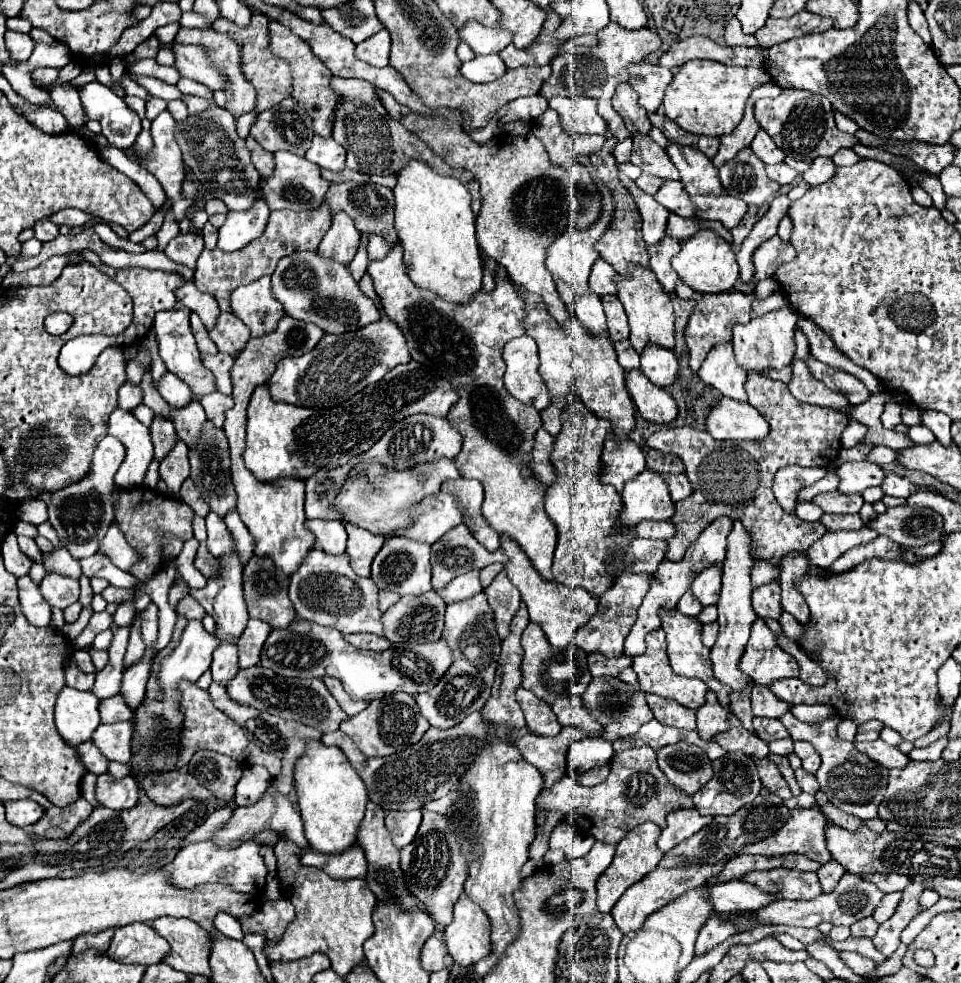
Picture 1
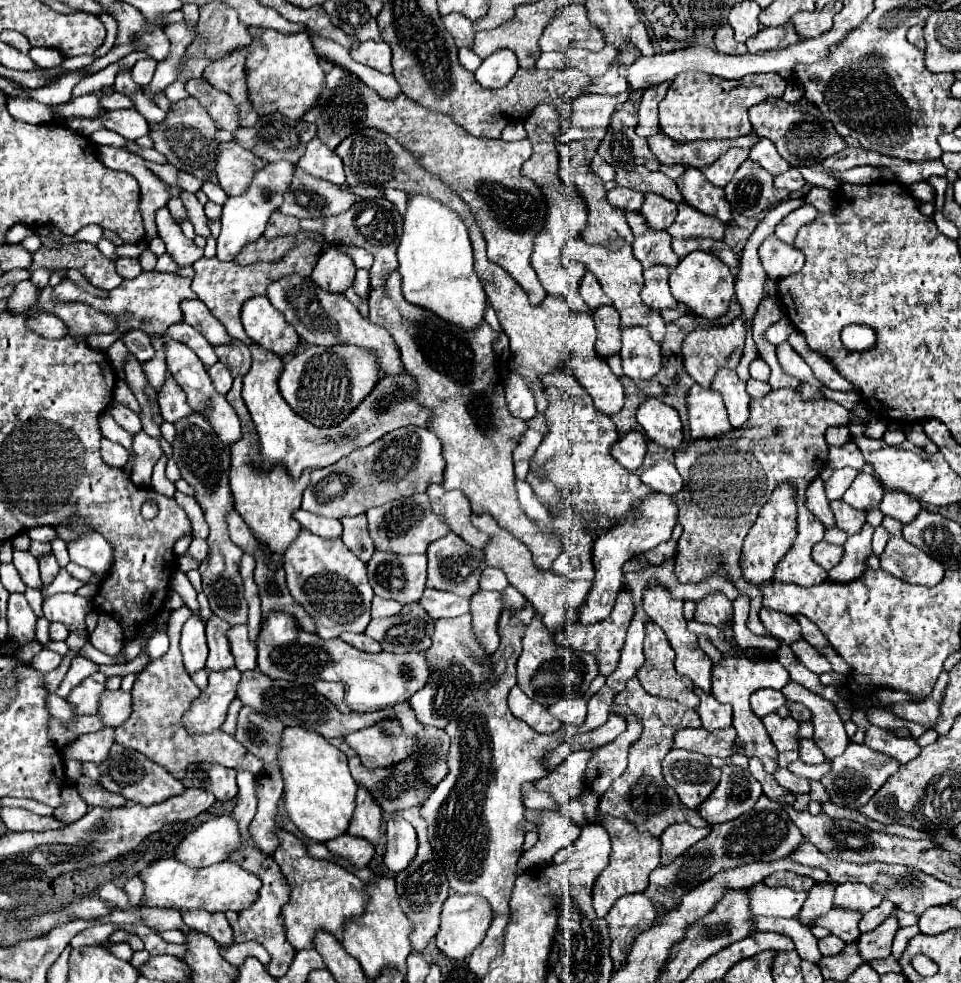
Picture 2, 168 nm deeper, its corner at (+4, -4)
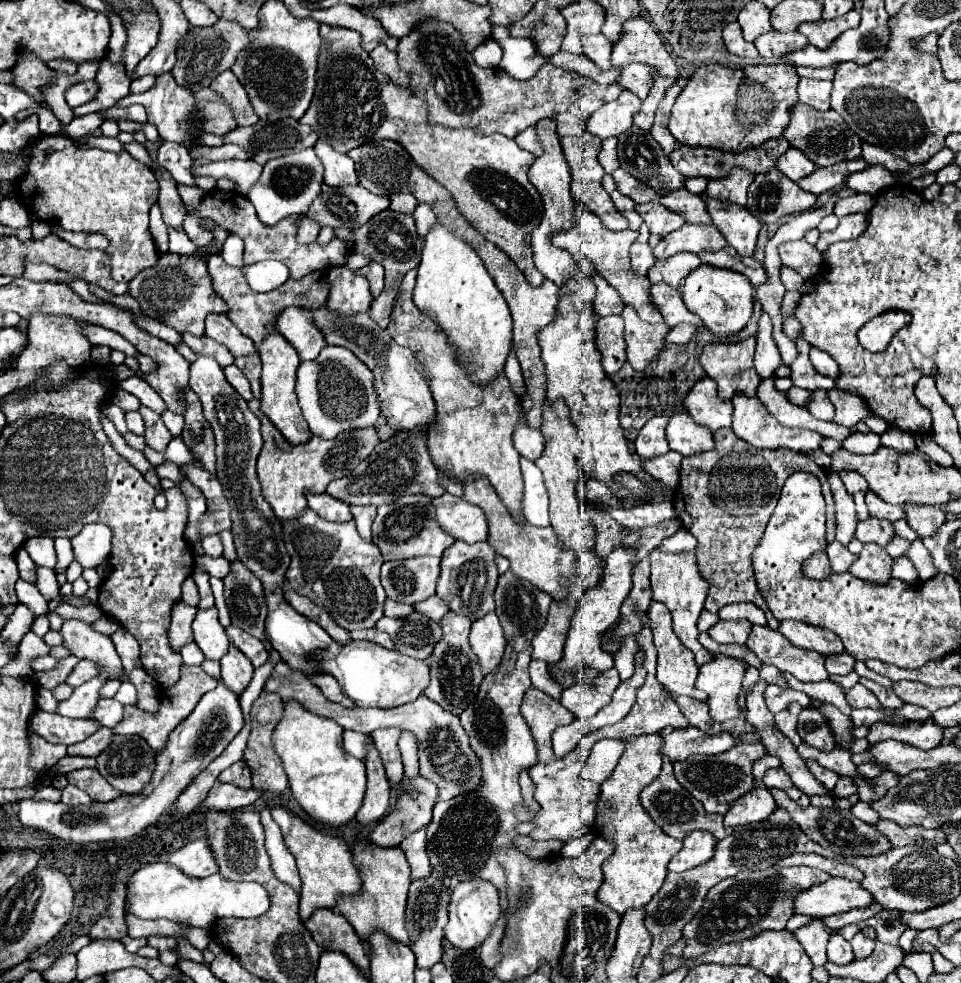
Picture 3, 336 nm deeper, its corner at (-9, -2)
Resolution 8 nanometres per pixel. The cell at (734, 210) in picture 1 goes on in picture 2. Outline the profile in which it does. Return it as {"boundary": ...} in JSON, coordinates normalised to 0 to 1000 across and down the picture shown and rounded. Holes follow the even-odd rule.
{"boundary":[[[709,205],[707,208],[707,218],[700,226],[700,230],[694,232],[698,240],[704,242],[719,242],[719,240],[740,240],[744,244],[752,244],[757,228],[750,226],[748,222],[729,218],[721,210]]]}

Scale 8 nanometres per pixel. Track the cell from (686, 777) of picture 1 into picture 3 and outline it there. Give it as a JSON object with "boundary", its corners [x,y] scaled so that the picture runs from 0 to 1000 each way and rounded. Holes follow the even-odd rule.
{"boundary":[[[766,757],[762,763],[745,767],[745,769],[718,769],[716,773],[701,775],[701,789],[703,793],[724,812],[733,818],[735,826],[755,828],[760,818],[764,818],[768,812],[780,808],[787,802],[785,789],[783,789],[783,777],[797,769],[797,761],[793,757]]]}

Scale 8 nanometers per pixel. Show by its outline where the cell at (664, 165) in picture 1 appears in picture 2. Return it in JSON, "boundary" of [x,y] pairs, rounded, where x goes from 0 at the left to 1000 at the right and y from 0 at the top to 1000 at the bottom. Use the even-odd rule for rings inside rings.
{"boundary":[[[663,169],[661,173],[655,175],[652,183],[655,183],[657,191],[669,193],[669,195],[682,195],[682,197],[688,197],[688,199],[700,203],[700,205],[711,205],[707,193],[704,193],[704,187],[686,173],[677,175],[671,169]]]}

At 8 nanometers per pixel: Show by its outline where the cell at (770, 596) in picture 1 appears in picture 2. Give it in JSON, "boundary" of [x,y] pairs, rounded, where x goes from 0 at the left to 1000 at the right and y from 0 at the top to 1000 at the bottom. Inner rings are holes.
{"boundary":[[[792,619],[790,621],[790,629],[796,635],[798,643],[806,649],[813,649],[815,653],[823,655],[829,649],[834,649],[834,639],[829,635],[829,631],[825,631],[825,627],[813,625],[809,621],[800,621],[800,619]]]}

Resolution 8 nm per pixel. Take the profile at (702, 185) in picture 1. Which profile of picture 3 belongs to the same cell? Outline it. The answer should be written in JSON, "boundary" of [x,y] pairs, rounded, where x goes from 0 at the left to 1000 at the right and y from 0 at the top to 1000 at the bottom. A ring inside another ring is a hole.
{"boundary":[[[735,203],[741,228],[749,234],[755,246],[770,258],[783,260],[793,228],[768,208],[747,208],[747,203]]]}

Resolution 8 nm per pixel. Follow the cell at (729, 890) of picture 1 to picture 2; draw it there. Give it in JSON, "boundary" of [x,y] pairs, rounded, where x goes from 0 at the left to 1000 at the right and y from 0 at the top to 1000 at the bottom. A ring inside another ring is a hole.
{"boundary":[[[794,897],[777,903],[779,926],[784,932],[813,932],[827,934],[840,914],[840,907],[827,907],[821,903],[802,903]]]}

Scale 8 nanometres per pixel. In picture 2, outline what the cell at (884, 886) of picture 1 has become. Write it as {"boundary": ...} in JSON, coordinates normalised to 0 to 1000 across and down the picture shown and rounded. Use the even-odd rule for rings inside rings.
{"boundary":[[[879,897],[879,899],[871,901],[867,920],[877,922],[877,924],[886,924],[892,928],[902,928],[902,926],[915,922],[917,916],[919,916],[919,911],[904,901],[894,899],[894,897]]]}

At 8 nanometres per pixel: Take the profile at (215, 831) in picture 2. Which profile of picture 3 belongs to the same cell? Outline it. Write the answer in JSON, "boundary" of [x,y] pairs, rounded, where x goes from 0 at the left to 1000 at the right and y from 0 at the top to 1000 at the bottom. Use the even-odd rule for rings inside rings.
{"boundary":[[[214,852],[202,855],[202,857],[194,859],[191,863],[183,865],[181,869],[177,869],[175,879],[183,881],[198,893],[214,893],[214,891],[227,887],[223,869],[219,867]]]}

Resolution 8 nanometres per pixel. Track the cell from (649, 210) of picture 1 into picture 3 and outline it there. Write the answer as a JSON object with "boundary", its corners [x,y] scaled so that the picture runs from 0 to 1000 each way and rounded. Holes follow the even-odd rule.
{"boundary":[[[708,256],[706,260],[699,260],[697,264],[693,264],[693,269],[681,269],[674,277],[674,283],[678,289],[691,287],[699,293],[708,293],[708,289],[712,287],[712,283],[724,275],[728,271],[728,262],[716,256]]]}

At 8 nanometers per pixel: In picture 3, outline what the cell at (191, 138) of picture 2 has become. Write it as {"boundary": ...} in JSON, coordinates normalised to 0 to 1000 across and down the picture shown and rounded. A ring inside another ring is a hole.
{"boundary":[[[173,73],[173,75],[166,75],[160,83],[160,87],[150,94],[150,96],[134,96],[130,100],[126,101],[121,108],[132,109],[137,106],[148,106],[154,114],[154,124],[160,126],[166,134],[166,138],[171,142],[177,142],[177,144],[185,144],[194,151],[200,151],[202,149],[202,142],[210,136],[208,132],[208,126],[198,118],[204,110],[204,102],[200,100],[200,94],[196,90],[189,90],[181,83],[181,77],[179,73]]]}

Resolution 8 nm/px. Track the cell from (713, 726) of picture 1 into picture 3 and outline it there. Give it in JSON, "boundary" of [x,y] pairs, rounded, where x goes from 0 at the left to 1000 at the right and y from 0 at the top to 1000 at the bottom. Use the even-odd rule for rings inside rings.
{"boundary":[[[743,665],[739,673],[730,675],[724,692],[724,700],[737,706],[735,716],[739,720],[741,732],[753,734],[770,728],[770,720],[766,712],[776,682],[778,682],[778,673],[753,665]]]}

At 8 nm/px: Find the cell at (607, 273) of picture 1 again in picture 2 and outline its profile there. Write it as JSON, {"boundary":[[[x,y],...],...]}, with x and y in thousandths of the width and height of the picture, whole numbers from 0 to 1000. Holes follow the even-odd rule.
{"boundary":[[[611,275],[611,279],[605,285],[605,295],[602,297],[605,297],[605,303],[609,305],[609,309],[615,315],[621,313],[621,311],[625,311],[625,309],[636,309],[636,303],[625,295],[621,283],[613,275]]]}

